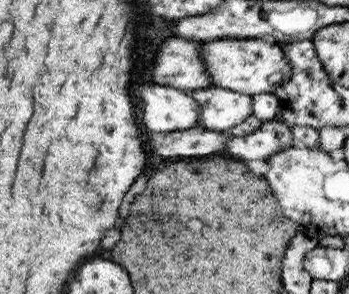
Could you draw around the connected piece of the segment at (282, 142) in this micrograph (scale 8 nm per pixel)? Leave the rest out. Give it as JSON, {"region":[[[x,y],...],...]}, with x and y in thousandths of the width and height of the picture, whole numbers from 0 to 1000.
{"region":[[[799,405],[762,412],[711,463],[668,463],[642,503],[662,537],[693,548],[768,544],[782,524],[840,497],[842,466],[828,425]]]}

